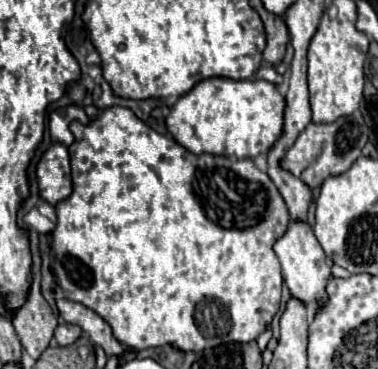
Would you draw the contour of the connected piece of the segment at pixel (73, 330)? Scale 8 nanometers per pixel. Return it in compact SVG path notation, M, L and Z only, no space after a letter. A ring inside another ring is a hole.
M63 322L63 324L59 324L57 330L55 330L55 340L57 340L61 346L69 346L69 344L73 344L79 336L81 336L81 328L75 326L75 324L67 324L67 322Z

